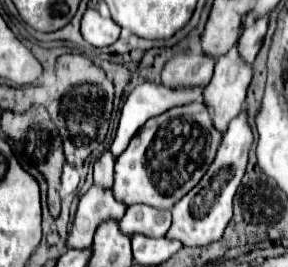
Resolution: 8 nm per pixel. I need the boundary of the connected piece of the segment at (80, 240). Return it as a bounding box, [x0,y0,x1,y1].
[68,185,126,249]

